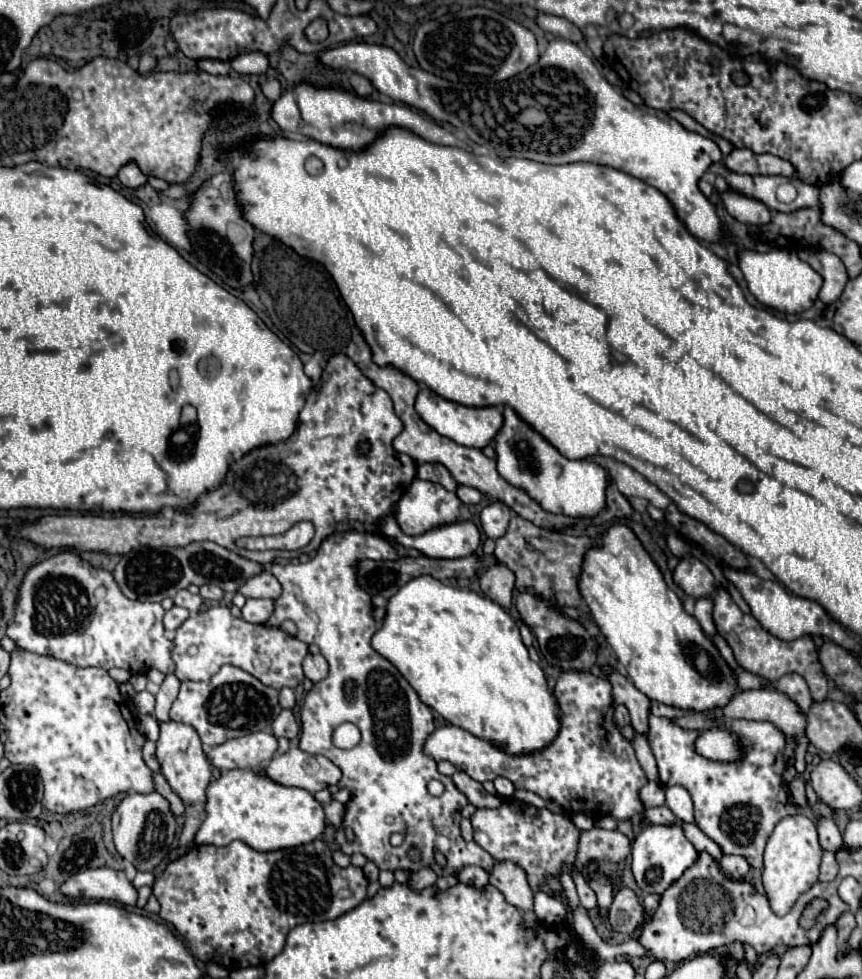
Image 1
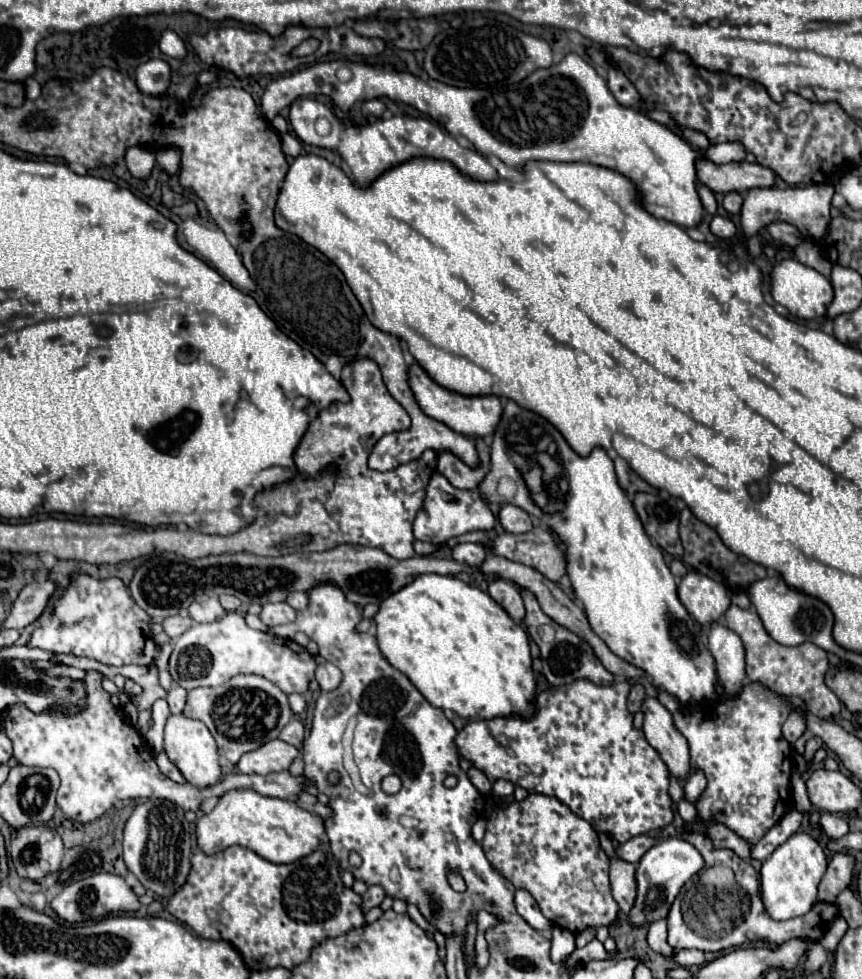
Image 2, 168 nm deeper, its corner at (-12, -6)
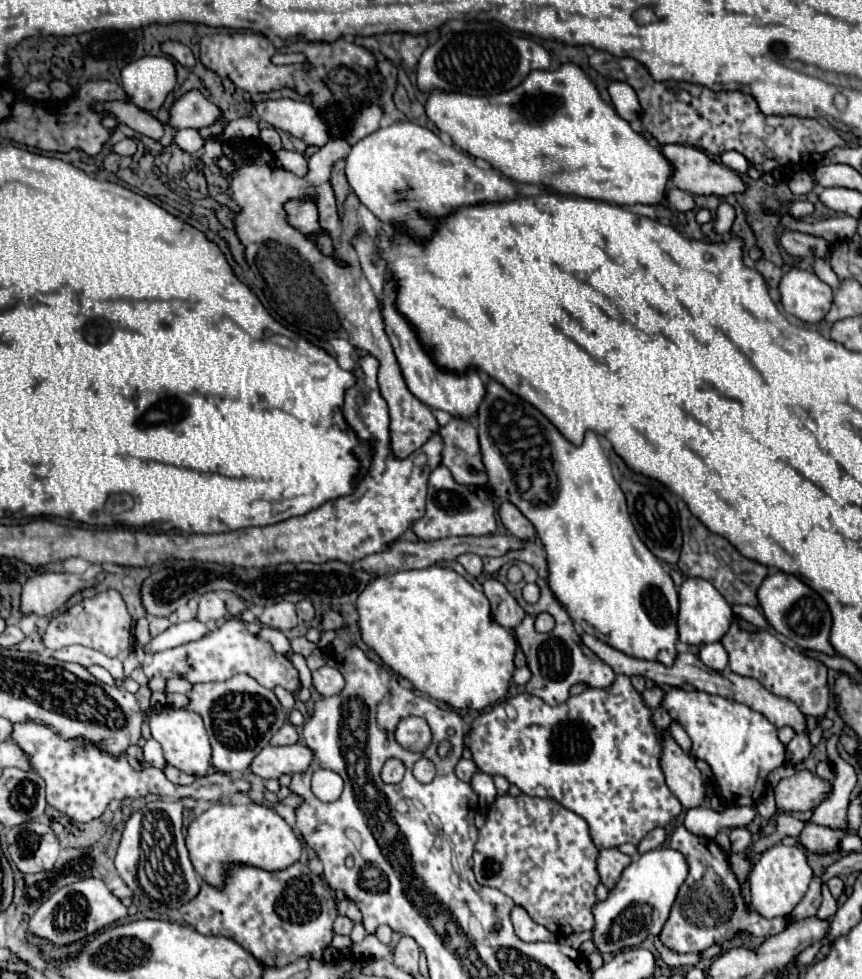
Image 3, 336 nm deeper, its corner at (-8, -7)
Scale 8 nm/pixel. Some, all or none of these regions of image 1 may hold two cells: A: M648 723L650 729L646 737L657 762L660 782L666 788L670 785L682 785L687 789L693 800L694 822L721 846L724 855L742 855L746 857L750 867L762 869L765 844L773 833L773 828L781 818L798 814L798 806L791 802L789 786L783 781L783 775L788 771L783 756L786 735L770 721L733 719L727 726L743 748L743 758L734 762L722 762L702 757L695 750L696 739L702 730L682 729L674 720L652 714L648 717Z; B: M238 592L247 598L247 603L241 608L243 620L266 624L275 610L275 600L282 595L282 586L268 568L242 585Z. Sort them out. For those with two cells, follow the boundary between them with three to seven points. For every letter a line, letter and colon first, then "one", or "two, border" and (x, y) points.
A: one
B: two, border (247, 598), (266, 597), (274, 600)

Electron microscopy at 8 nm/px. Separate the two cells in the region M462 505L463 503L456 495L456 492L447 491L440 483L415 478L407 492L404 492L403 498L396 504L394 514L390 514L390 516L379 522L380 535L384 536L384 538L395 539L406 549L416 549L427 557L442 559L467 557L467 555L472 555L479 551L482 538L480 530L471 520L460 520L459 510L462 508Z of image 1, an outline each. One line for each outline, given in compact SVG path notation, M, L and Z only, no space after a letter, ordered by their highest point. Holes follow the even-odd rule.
M415 478L404 492L403 498L396 504L394 516L402 533L410 537L423 535L431 529L443 527L460 520L460 509L463 503L454 491L447 491L440 483Z
M394 514L379 522L380 535L392 538L406 549L416 549L432 558L455 559L477 553L480 549L480 530L470 520L458 520L449 525L431 529L423 535L410 537L402 533Z

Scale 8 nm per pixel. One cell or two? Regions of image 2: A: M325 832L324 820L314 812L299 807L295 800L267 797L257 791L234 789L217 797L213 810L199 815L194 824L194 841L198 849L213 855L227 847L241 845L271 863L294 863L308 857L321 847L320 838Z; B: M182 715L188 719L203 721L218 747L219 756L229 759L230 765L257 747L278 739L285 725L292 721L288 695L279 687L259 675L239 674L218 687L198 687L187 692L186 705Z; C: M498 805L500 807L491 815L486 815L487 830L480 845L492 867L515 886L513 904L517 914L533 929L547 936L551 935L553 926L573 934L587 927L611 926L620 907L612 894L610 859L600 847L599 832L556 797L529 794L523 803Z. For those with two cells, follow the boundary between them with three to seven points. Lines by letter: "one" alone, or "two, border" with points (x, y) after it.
A: one
B: one
C: two, border (516, 889), (525, 889), (533, 897), (539, 910), (554, 925)

